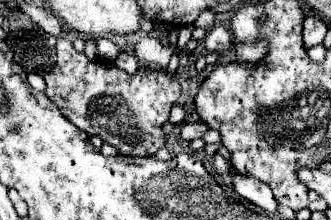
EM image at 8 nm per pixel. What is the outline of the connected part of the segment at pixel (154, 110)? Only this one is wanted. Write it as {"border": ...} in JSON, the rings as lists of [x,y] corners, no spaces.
{"border":[[[59,38],[57,40],[57,62],[49,74],[43,76],[47,82],[45,94],[57,104],[61,114],[71,120],[77,128],[97,134],[103,138],[103,142],[119,148],[121,154],[131,154],[131,156],[147,156],[155,154],[161,146],[165,146],[165,136],[161,132],[161,126],[169,120],[169,110],[177,102],[181,84],[167,76],[161,70],[145,70],[141,66],[141,74],[127,74],[119,70],[117,66],[109,64],[107,60],[89,60],[83,52],[77,52],[73,48],[73,42]]]}

